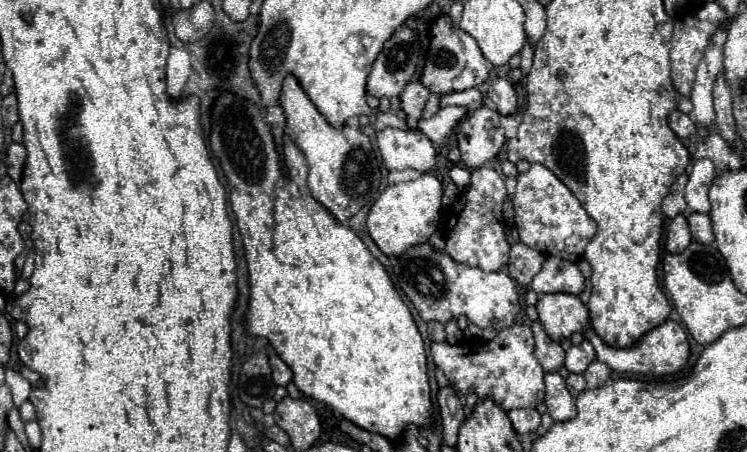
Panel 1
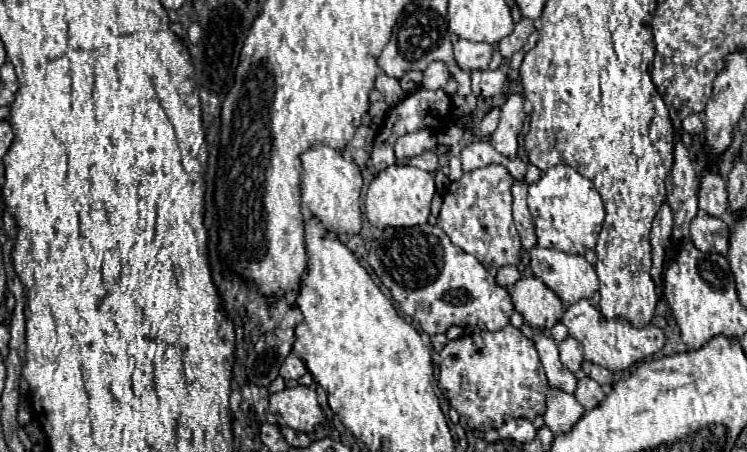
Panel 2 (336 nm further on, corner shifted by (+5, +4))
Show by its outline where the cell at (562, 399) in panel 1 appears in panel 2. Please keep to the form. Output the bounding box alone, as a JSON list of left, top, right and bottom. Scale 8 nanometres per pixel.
[544,388,584,434]

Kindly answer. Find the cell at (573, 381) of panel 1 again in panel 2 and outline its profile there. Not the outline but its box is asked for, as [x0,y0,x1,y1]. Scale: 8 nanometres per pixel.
[574,376,604,410]

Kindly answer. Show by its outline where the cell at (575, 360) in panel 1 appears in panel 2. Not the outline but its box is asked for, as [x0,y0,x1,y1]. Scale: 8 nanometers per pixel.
[558,338,584,372]

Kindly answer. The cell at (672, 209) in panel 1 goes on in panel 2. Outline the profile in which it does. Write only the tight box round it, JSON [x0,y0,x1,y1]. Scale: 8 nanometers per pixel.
[650,202,672,284]

